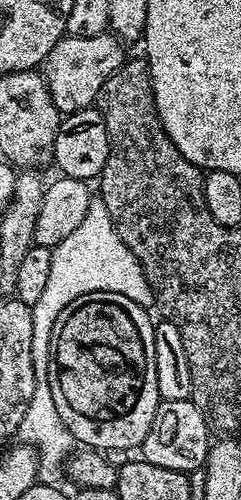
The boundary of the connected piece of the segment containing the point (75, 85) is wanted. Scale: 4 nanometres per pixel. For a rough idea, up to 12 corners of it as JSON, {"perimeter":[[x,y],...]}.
{"perimeter":[[110,31],[64,35],[41,65],[60,114],[92,107],[123,65]]}

